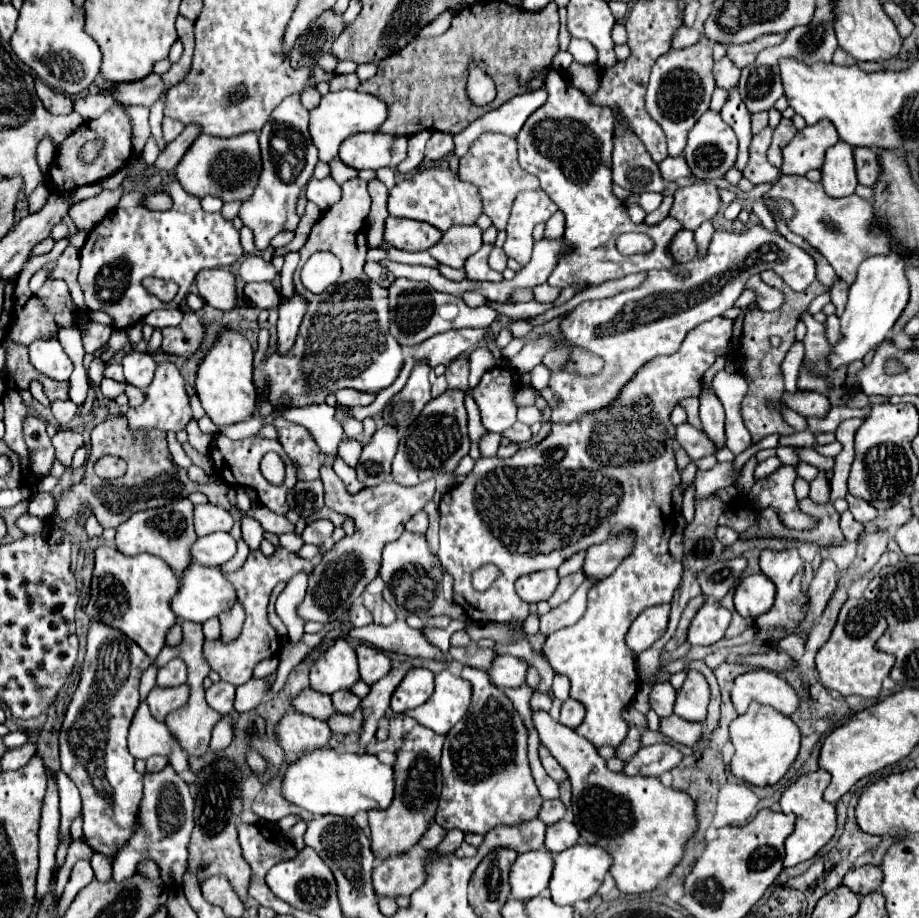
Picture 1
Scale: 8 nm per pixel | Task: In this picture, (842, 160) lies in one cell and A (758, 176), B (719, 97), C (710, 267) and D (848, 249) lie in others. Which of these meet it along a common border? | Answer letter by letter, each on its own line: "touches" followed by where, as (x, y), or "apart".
A: apart
B: apart
C: apart
D: touches (831, 196)

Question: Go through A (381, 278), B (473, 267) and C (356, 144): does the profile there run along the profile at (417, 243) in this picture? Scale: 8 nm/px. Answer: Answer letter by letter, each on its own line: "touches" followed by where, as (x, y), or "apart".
A: apart
B: apart
C: apart

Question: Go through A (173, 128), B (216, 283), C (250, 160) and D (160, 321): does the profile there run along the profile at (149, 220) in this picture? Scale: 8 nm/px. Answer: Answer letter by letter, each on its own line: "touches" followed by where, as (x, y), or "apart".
A: apart
B: touches (209, 268)
C: touches (185, 189)
D: touches (160, 309)

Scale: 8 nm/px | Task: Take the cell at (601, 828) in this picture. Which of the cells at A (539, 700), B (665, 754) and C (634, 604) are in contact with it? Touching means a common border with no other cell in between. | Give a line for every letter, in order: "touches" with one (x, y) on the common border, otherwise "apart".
A: touches (541, 710)
B: touches (640, 775)
C: touches (585, 738)

